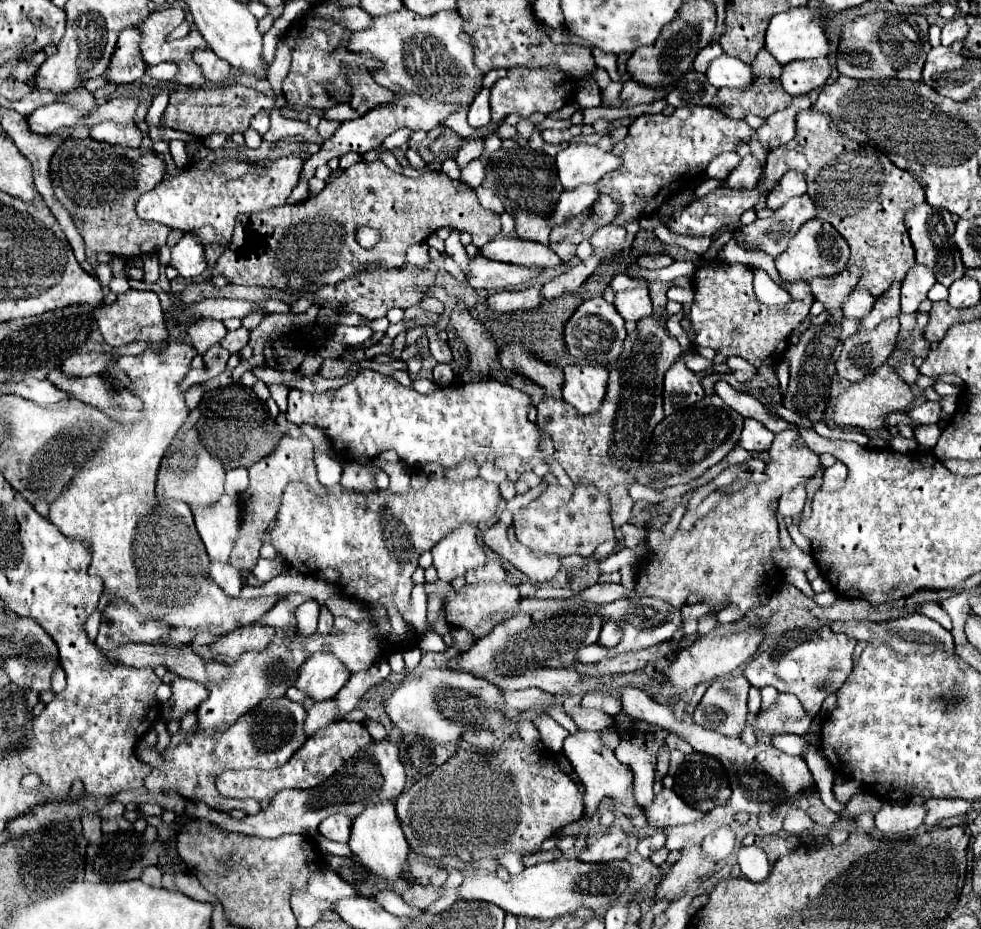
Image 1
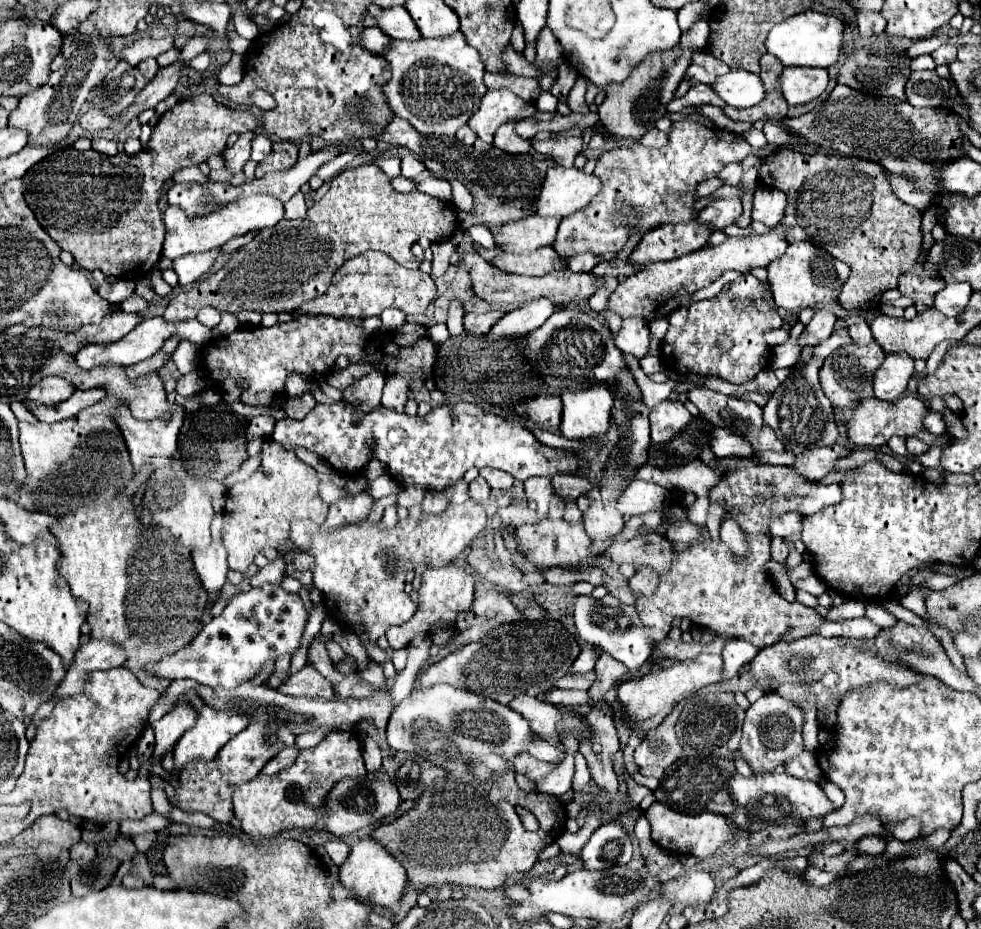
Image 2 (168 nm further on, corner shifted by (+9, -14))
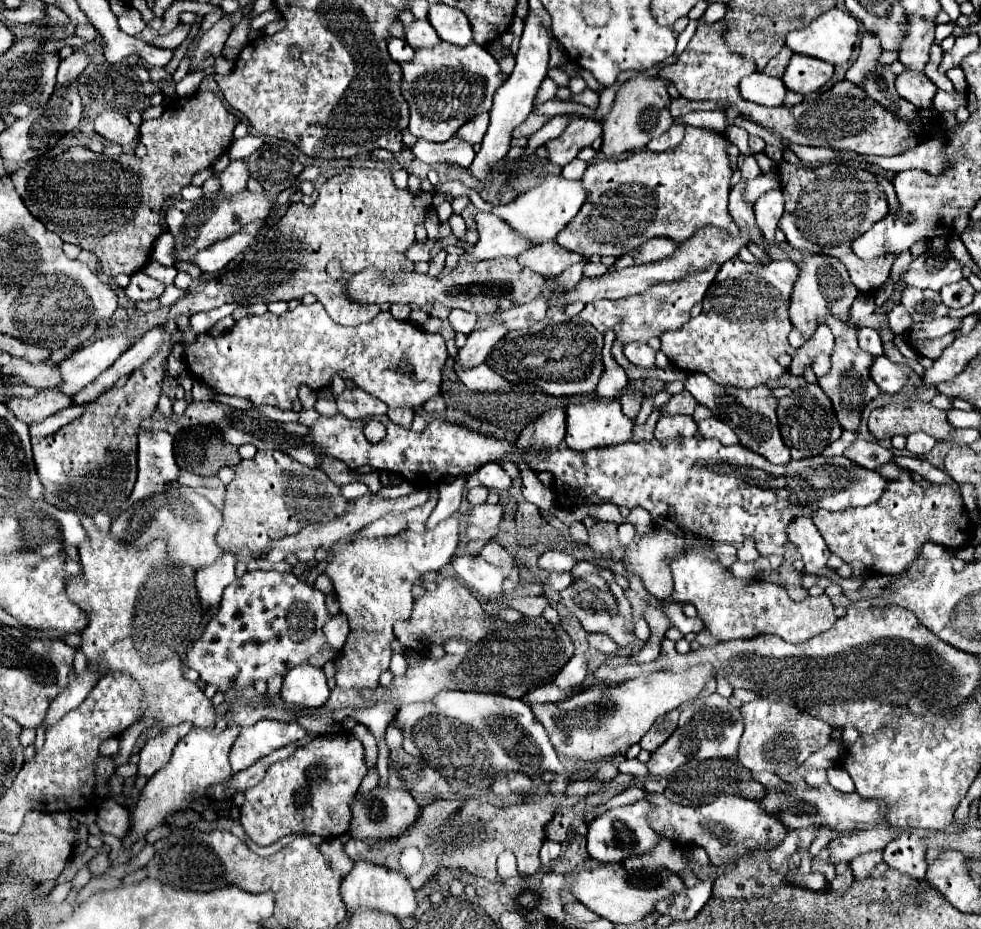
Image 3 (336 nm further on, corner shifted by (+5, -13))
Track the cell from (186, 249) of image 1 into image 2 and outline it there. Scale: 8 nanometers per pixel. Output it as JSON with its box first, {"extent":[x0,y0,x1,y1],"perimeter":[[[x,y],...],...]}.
{"extent":[174,250,218,286],"perimeter":[[[208,250],[208,252],[198,252],[198,254],[186,254],[174,260],[174,272],[178,274],[180,286],[198,282],[212,268],[216,258],[218,258],[218,250]]]}

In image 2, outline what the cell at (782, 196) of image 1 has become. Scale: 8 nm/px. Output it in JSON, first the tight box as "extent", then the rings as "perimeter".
{"extent":[752,186,786,228],"perimeter":[[[758,186],[754,192],[754,208],[752,208],[752,220],[766,224],[768,228],[774,228],[786,210],[786,194],[778,188],[770,186]]]}

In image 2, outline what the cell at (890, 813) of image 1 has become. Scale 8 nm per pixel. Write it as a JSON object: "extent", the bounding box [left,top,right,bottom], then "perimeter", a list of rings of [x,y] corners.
{"extent":[860,836,886,855],"perimeter":[[[864,836],[860,839],[860,854],[881,855],[886,850],[886,838],[884,836]]]}

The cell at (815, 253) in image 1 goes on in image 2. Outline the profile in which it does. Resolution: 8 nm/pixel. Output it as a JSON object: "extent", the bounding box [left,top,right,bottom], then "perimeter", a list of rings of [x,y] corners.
{"extent":[766,242,850,312],"perimeter":[[[810,242],[790,244],[786,252],[778,260],[774,260],[766,270],[768,270],[768,282],[774,294],[774,302],[788,312],[800,312],[804,308],[836,304],[840,288],[850,272],[850,268],[844,262],[836,260],[824,248],[818,248]]]}

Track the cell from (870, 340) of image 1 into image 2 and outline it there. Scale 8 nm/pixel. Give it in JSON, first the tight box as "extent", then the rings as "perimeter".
{"extent":[820,340,884,408],"perimeter":[[[872,340],[870,344],[846,344],[842,348],[838,348],[832,356],[828,356],[824,360],[822,372],[820,372],[820,384],[824,388],[824,394],[830,398],[830,402],[834,406],[846,408],[846,406],[854,406],[856,402],[860,402],[862,398],[872,396],[872,376],[876,372],[876,368],[882,364],[884,360],[884,352],[882,346],[876,344],[876,340]]]}

